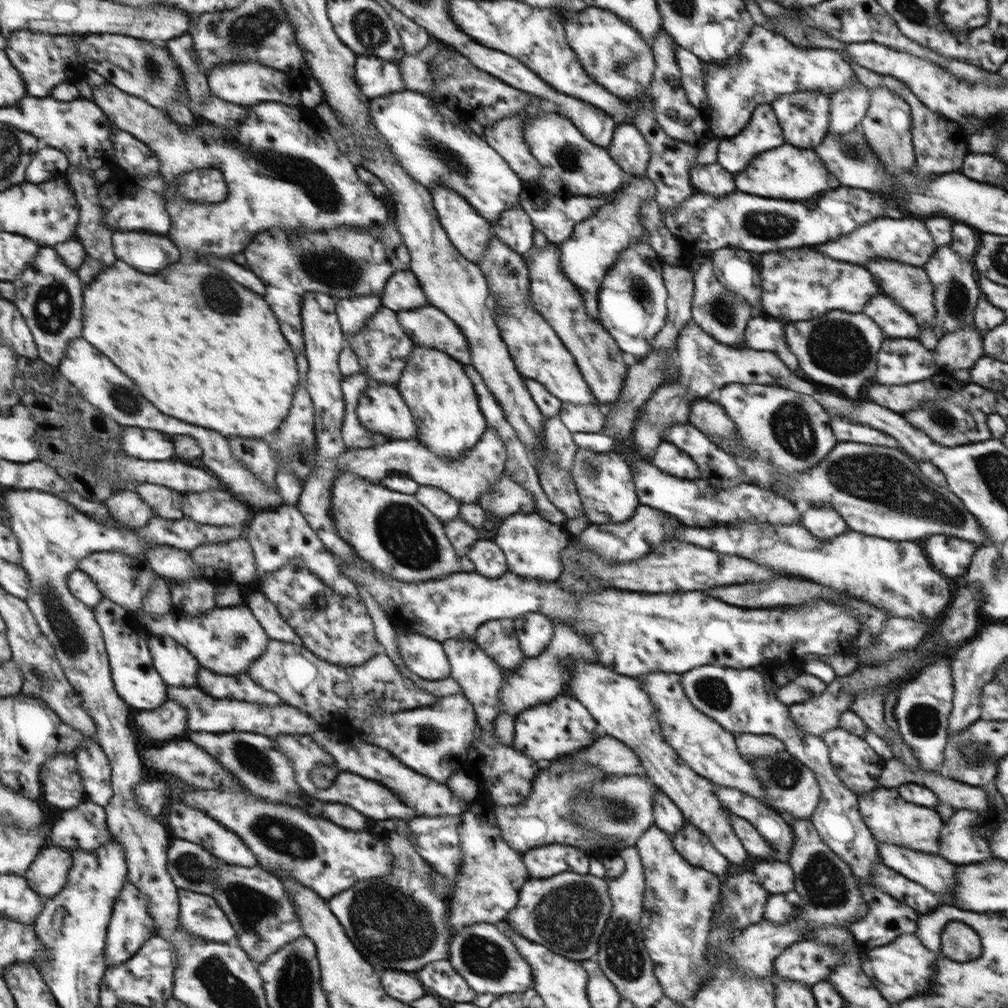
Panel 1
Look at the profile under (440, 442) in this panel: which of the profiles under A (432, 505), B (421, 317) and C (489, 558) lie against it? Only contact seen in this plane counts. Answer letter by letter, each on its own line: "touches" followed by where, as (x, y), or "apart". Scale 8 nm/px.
A: apart
B: touches (438, 351)
C: apart

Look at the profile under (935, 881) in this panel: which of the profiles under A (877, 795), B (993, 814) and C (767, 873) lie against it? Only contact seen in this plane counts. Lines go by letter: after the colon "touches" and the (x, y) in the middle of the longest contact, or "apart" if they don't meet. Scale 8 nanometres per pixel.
A: touches (908, 847)
B: touches (946, 859)
C: apart

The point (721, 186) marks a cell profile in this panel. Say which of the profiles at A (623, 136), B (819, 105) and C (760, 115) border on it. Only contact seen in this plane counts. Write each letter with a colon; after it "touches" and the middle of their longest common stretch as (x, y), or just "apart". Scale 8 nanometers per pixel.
A: apart
B: apart
C: touches (724, 168)

